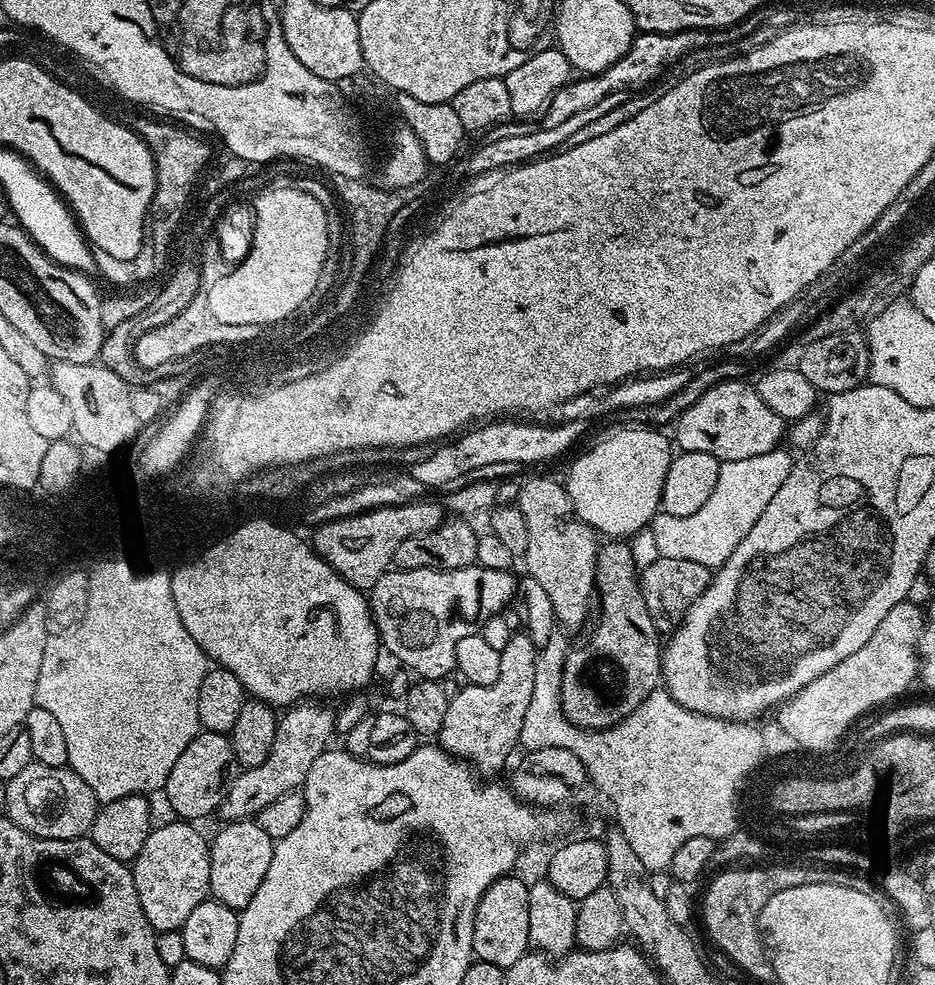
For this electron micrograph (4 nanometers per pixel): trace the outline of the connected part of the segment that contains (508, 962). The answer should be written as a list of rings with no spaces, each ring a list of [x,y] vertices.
[[[516,874],[499,876],[486,890],[478,902],[474,918],[472,950],[475,959],[490,962],[494,966],[506,969],[514,966],[518,958],[529,951],[530,945],[530,902],[528,884],[520,881]]]

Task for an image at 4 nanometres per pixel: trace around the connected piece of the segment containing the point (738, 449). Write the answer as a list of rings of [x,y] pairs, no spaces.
[[[733,378],[716,384],[690,410],[674,421],[674,444],[680,452],[714,454],[720,461],[738,458],[758,458],[770,450],[781,447],[786,436],[786,422],[758,394],[755,383]]]

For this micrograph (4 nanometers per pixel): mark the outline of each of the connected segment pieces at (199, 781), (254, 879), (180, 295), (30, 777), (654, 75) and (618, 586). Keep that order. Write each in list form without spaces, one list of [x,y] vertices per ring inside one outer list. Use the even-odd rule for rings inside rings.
[[[201,731],[178,754],[178,762],[170,769],[170,778],[166,778],[162,789],[162,796],[168,799],[170,807],[176,811],[175,815],[185,822],[200,822],[203,816],[215,813],[224,801],[228,787],[232,785],[232,777],[238,765],[234,758],[231,739],[223,732]]]
[[[255,819],[234,820],[223,826],[225,828],[210,840],[210,896],[226,906],[242,910],[250,906],[250,898],[258,894],[258,886],[262,886],[266,870],[270,870],[270,858],[276,846]]]
[[[184,264],[184,268],[173,267],[170,274],[172,277],[164,285],[159,285],[154,302],[150,302],[150,306],[146,306],[138,314],[126,318],[126,322],[105,331],[98,360],[112,372],[117,381],[125,380],[126,383],[132,384],[131,386],[139,386],[158,382],[158,378],[181,375],[182,368],[179,363],[143,368],[132,359],[134,342],[138,342],[138,338],[142,338],[142,334],[150,334],[150,330],[158,330],[158,326],[166,326],[166,322],[170,322],[170,318],[178,318],[178,314],[182,314],[182,310],[186,310],[186,306],[190,306],[190,302],[194,302],[194,296],[199,292],[201,268],[192,268],[192,264]]]
[[[32,761],[21,773],[8,780],[6,786],[5,815],[28,833],[47,840],[78,840],[91,833],[98,801],[94,790],[78,778],[74,769],[42,766]]]
[[[750,15],[744,16],[737,24],[726,28],[713,28],[711,30],[687,28],[685,32],[640,32],[632,39],[630,50],[626,50],[626,54],[622,54],[622,58],[618,58],[618,62],[614,62],[614,66],[610,66],[601,72],[581,75],[579,78],[573,78],[568,83],[563,84],[550,98],[548,107],[539,117],[541,120],[538,123],[538,128],[542,131],[554,130],[554,126],[561,125],[574,114],[579,114],[584,110],[589,110],[592,106],[596,106],[598,102],[602,101],[602,98],[614,94],[615,91],[631,93],[633,90],[647,89],[652,86],[652,83],[656,84],[668,72],[669,68],[678,63],[682,57],[689,56],[691,52],[697,52],[703,48],[717,48],[723,44],[732,46],[743,36],[753,32],[757,23],[757,17]]]
[[[608,538],[597,547],[598,611],[591,625],[592,633],[581,644],[573,643],[565,658],[562,710],[579,728],[612,728],[638,710],[641,702],[662,684],[662,636],[650,610],[646,610],[646,598],[642,598],[640,589],[640,568],[628,544],[631,543],[620,538]]]

